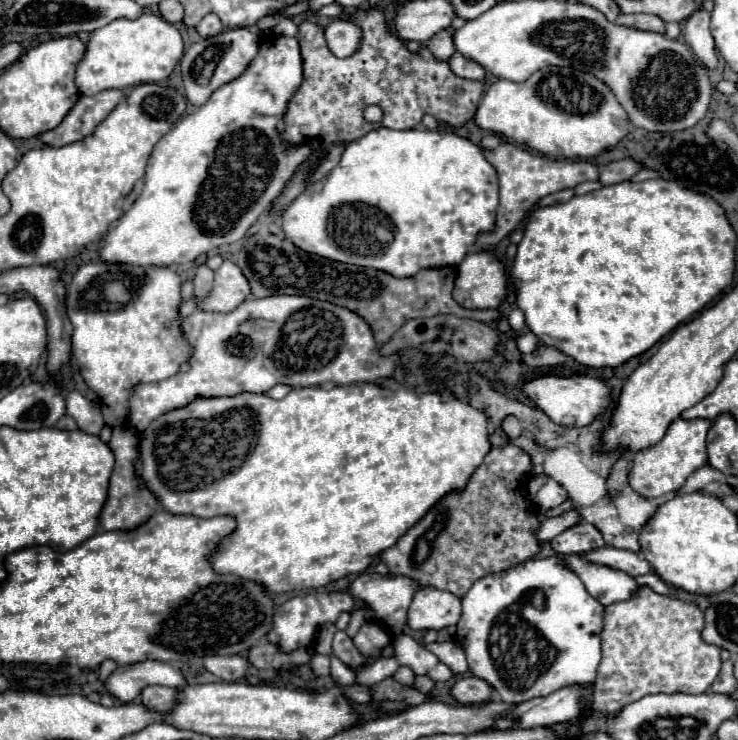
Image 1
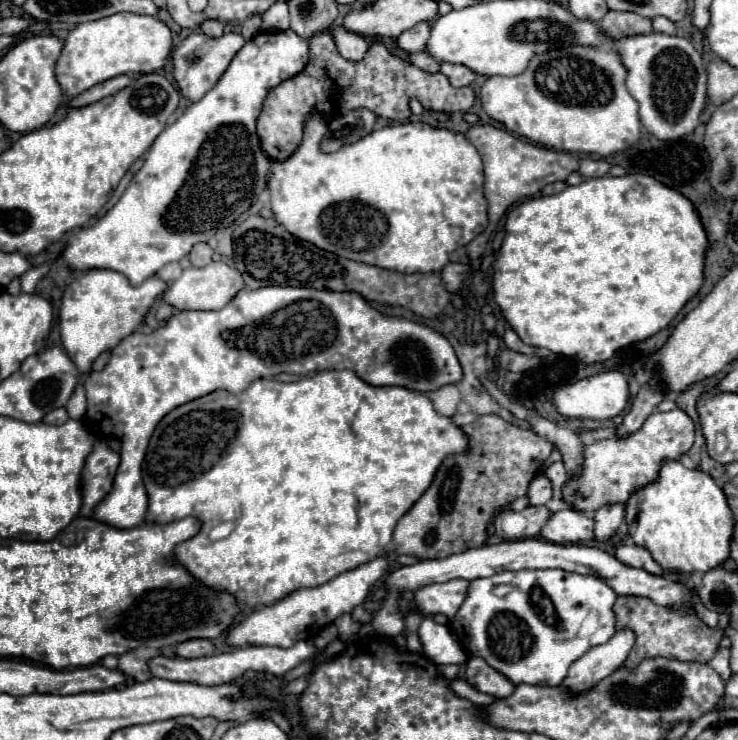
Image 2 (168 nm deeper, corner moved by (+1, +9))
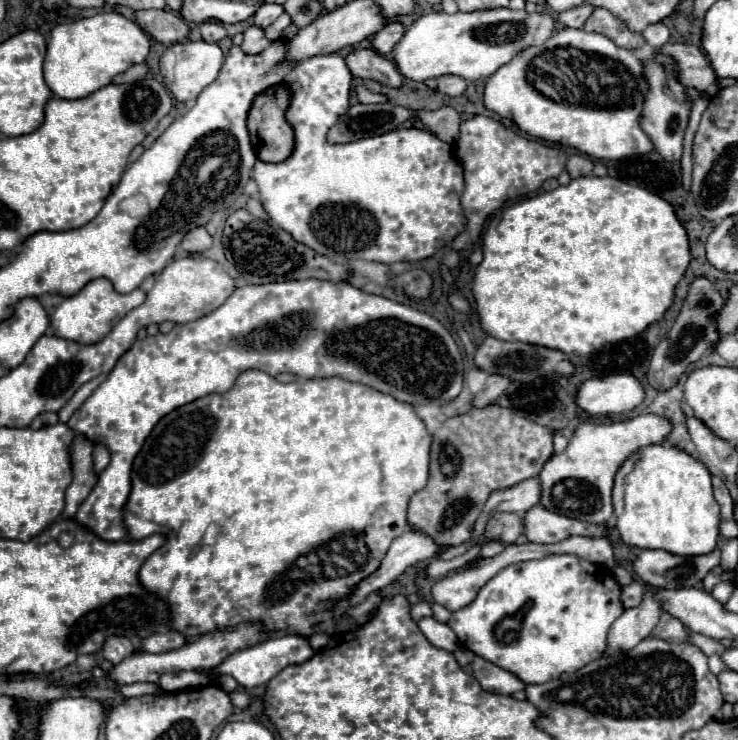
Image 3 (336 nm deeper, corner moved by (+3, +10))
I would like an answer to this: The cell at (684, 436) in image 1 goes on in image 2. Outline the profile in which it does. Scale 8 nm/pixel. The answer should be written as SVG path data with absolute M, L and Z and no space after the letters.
M674 409L668 413L654 411L644 425L624 437L600 439L584 447L582 471L572 475L562 485L562 499L576 511L596 511L604 505L626 503L630 493L644 487L658 477L658 469L664 459L680 459L694 443L694 423L682 411Z

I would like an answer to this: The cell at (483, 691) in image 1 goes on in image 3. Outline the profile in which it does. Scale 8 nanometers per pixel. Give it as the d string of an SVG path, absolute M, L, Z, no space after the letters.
M476 656L472 662L472 674L480 682L482 690L494 692L494 694L514 694L518 690L524 690L526 686L514 674L498 668L496 664L486 662L480 656Z

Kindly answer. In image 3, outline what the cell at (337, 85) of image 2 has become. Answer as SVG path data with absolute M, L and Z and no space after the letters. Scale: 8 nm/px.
M286 84L272 86L254 98L254 104L248 114L248 132L252 138L254 152L262 162L284 162L294 150L294 130L286 120L290 98L292 94Z

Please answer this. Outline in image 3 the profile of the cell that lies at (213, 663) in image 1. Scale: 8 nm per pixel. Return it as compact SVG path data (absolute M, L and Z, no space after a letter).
M170 630L164 634L154 634L150 636L150 640L142 640L142 650L146 652L170 652L170 650L178 650L188 642L188 638L182 632Z

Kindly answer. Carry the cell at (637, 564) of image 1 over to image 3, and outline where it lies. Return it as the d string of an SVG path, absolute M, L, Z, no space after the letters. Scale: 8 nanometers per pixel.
M716 548L704 556L674 556L664 550L642 550L632 562L634 572L650 586L688 588L698 586L706 572L720 564L720 550Z

